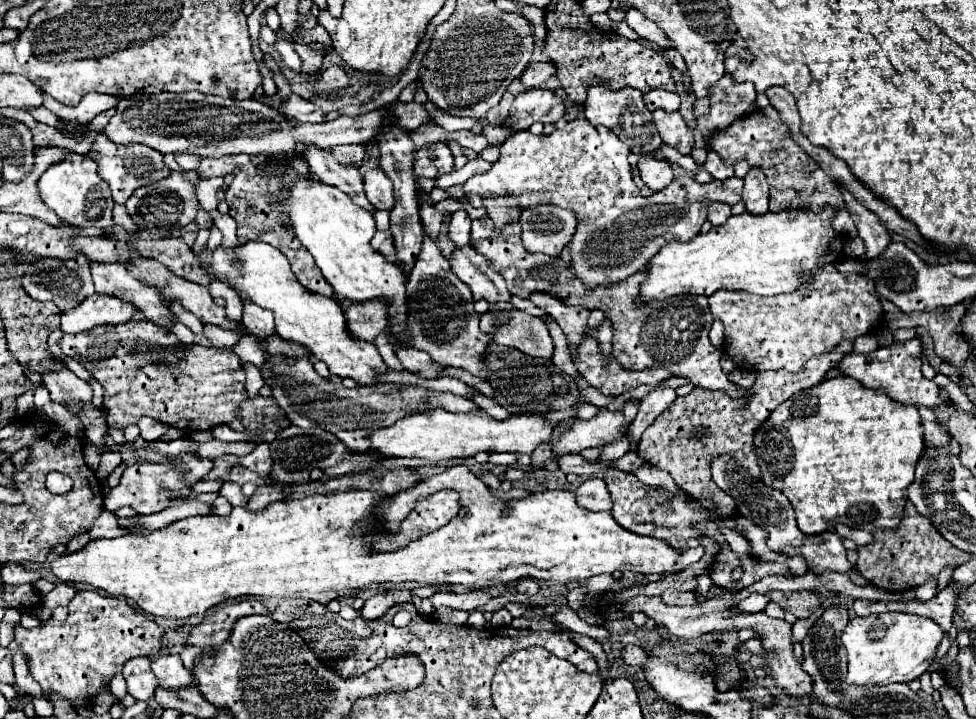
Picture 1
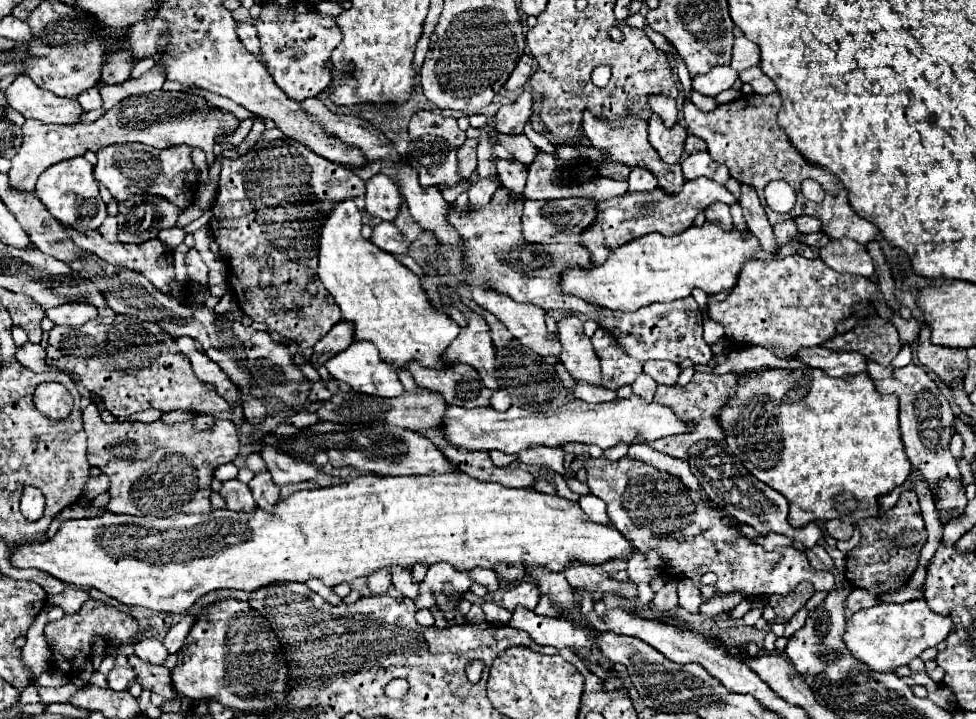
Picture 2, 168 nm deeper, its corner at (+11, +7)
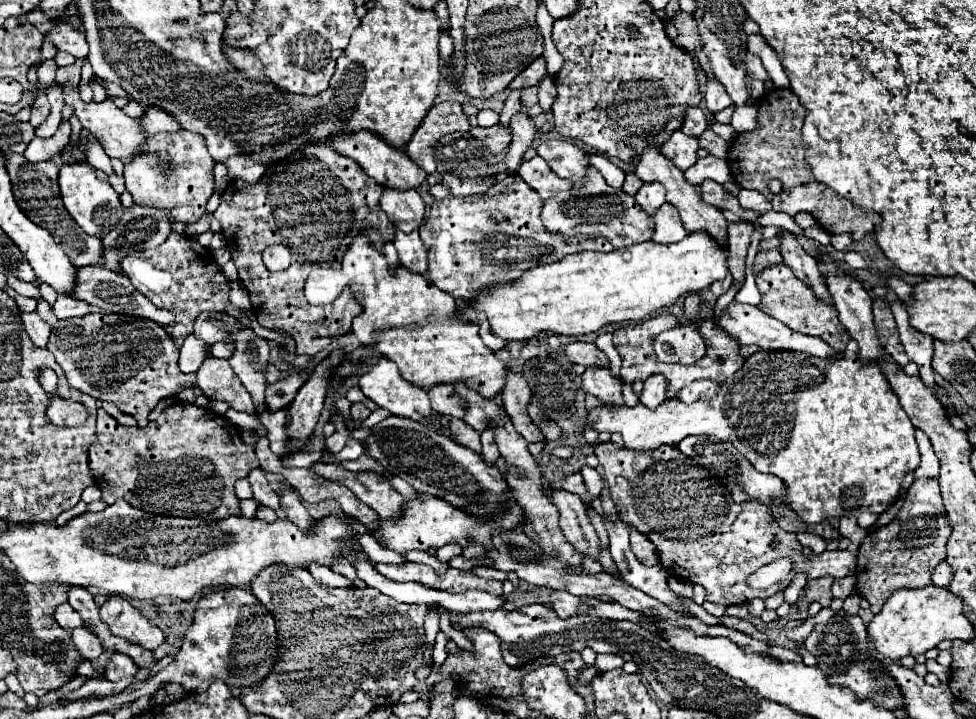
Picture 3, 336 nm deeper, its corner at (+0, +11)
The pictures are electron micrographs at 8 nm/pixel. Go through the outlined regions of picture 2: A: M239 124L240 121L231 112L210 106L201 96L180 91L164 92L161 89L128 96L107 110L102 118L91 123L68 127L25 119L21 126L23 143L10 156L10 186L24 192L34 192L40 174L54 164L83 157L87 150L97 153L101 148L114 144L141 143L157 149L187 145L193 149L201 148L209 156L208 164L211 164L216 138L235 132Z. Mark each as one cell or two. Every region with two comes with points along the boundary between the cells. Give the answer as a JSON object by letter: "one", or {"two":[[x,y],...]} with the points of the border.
{"A":"one"}

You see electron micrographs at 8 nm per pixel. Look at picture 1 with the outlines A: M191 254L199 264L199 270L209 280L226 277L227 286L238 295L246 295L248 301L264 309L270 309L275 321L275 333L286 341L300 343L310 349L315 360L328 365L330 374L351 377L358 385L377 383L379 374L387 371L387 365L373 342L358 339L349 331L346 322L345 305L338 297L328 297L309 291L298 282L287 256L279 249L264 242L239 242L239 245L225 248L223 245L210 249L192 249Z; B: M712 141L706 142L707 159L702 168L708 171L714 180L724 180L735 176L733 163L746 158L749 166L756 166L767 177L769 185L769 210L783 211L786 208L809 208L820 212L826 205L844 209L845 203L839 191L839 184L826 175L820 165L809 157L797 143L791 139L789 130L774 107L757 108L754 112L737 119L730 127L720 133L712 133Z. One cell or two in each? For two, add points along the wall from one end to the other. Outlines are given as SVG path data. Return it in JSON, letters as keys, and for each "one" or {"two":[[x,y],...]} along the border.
{"A":"one","B":{"two":[[708,147],[712,147],[732,163]]}}

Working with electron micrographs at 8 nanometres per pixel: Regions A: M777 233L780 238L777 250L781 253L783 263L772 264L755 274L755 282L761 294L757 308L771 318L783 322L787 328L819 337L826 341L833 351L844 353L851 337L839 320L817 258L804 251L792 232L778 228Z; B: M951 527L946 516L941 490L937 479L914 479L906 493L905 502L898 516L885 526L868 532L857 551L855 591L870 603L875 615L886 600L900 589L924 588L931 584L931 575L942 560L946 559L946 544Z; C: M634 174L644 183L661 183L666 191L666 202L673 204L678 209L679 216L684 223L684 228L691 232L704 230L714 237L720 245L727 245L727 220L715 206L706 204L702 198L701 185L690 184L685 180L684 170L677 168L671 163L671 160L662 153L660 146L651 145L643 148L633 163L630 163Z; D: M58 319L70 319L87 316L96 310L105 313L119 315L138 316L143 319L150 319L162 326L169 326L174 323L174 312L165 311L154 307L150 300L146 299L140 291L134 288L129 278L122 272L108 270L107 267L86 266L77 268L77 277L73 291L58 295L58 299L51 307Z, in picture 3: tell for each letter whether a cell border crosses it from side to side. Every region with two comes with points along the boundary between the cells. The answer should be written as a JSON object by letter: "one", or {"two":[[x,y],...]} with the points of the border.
{"A":{"two":[[782,263],[798,278],[807,283],[816,295],[832,303]]},"B":"one","C":"one","D":{"two":[[64,295],[82,299],[96,309]]}}

